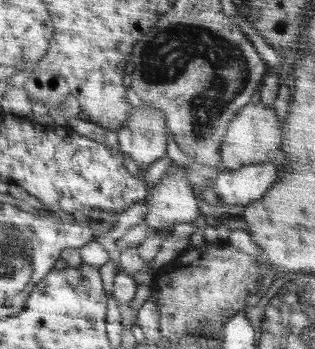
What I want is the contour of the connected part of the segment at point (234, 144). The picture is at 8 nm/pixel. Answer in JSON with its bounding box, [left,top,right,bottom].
[220,100,281,170]

